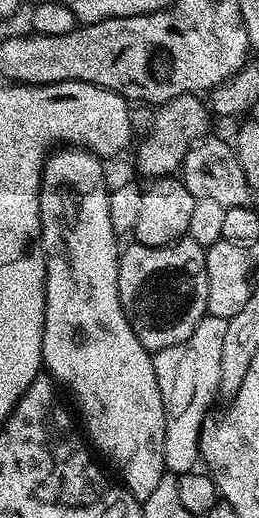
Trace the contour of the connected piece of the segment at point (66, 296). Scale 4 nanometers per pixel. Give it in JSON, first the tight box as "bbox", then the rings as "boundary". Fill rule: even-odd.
{"bbox":[40,145,167,501],"boundary":[[[66,145],[47,155],[46,164],[42,166],[40,225],[42,252],[46,254],[46,312],[42,365],[55,384],[63,388],[66,386],[78,398],[77,414],[80,416],[89,446],[99,456],[102,454],[118,466],[117,478],[141,501],[156,490],[160,477],[167,474],[164,465],[166,418],[151,352],[147,351],[144,345],[140,345],[120,305],[120,239],[114,234],[112,221],[108,218],[111,188],[106,187],[106,171],[102,168],[102,163],[103,160],[92,152],[83,151],[77,145]]]}

